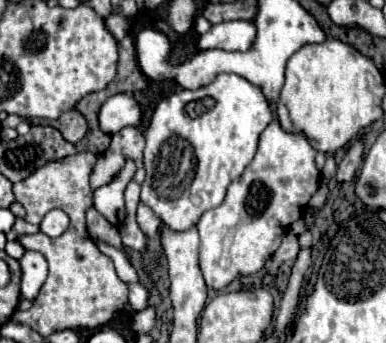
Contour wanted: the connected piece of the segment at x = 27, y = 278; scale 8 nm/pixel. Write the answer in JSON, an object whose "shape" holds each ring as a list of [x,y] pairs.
{"shape":[[[25,252],[21,264],[21,298],[33,300],[47,278],[47,262],[39,252]]]}

